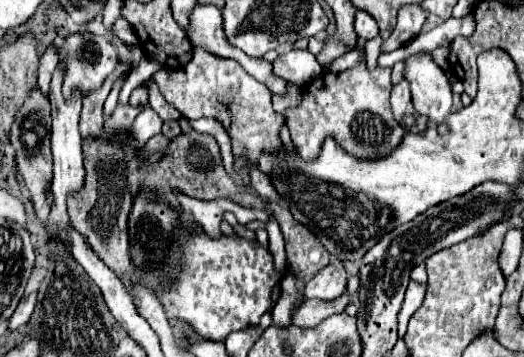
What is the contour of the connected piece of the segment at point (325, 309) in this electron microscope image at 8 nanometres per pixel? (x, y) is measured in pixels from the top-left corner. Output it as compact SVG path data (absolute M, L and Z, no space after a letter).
M357 292L355 294L341 294L339 298L335 300L329 300L329 302L323 302L323 300L305 300L303 306L291 316L291 322L295 326L303 326L303 328L311 328L311 326L317 326L321 320L333 316L333 314L339 314L347 308L347 304L355 302L357 300Z

